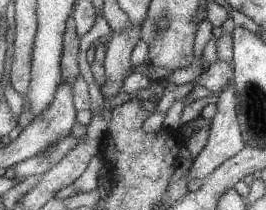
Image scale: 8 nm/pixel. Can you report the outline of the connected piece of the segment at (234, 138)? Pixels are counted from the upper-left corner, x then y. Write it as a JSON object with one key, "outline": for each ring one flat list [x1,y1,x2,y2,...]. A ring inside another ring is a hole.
{"outline":[[231,81,218,93,216,112,211,118,206,142,185,173,187,183,191,179,203,180,218,165,245,146,237,127,235,92]]}

